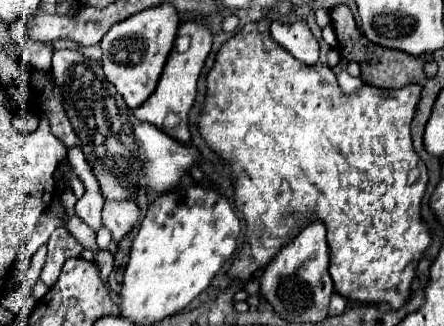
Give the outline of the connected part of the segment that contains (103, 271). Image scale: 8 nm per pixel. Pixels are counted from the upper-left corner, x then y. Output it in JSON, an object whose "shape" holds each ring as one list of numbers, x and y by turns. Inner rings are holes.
{"shape":[[98,251,96,253,96,263,100,265,100,279,106,283,108,275,114,269,114,255,110,251]]}

